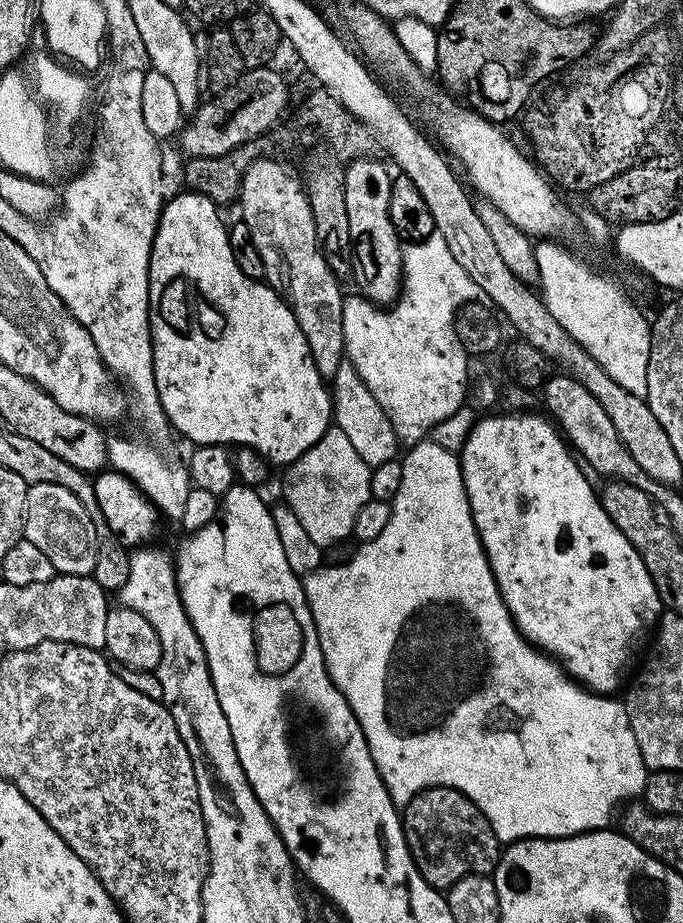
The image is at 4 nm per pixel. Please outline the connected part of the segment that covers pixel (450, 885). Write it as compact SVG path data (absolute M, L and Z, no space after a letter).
M433 788L430 792L423 792L407 805L403 821L404 831L408 833L408 844L412 847L412 857L431 888L451 890L463 880L495 877L502 855L502 841L496 837L492 823L482 814L480 807L458 790Z

